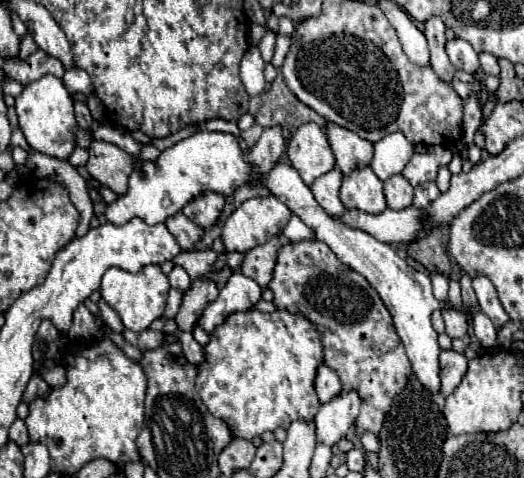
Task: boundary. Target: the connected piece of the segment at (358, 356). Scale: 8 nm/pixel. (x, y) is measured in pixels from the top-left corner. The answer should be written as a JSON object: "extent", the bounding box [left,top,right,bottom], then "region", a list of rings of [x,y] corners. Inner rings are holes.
{"extent":[269,239,411,437],"region":[[[317,239],[287,243],[281,247],[269,289],[275,295],[273,303],[277,309],[285,309],[285,311],[297,313],[297,315],[301,313],[303,317],[307,317],[313,323],[313,327],[321,335],[325,365],[331,367],[339,375],[343,391],[355,389],[359,393],[361,411],[355,419],[355,435],[361,437],[363,433],[373,433],[375,437],[379,437],[379,431],[383,427],[385,415],[391,409],[393,399],[409,383],[411,365],[409,365],[409,359],[405,357],[401,339],[395,333],[391,313],[383,305],[377,291],[369,285],[369,281],[365,277],[361,277],[357,271],[349,269],[343,261],[339,261],[329,245],[325,245],[323,241],[317,241]]]}

